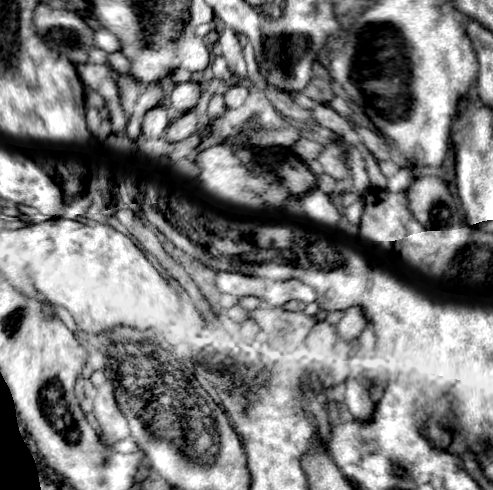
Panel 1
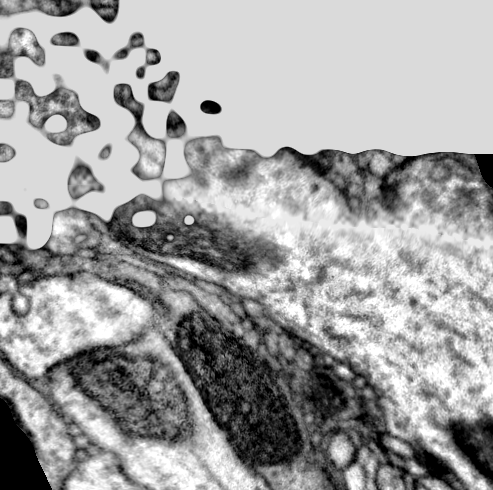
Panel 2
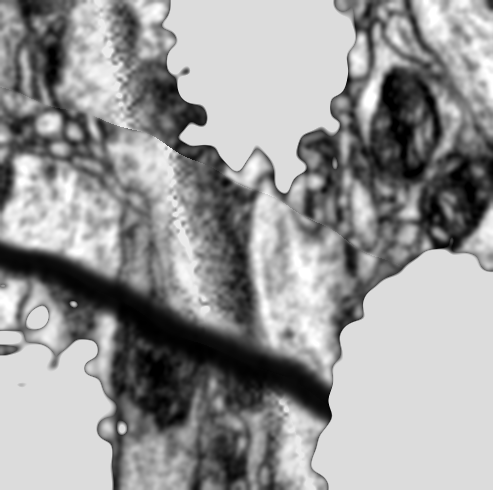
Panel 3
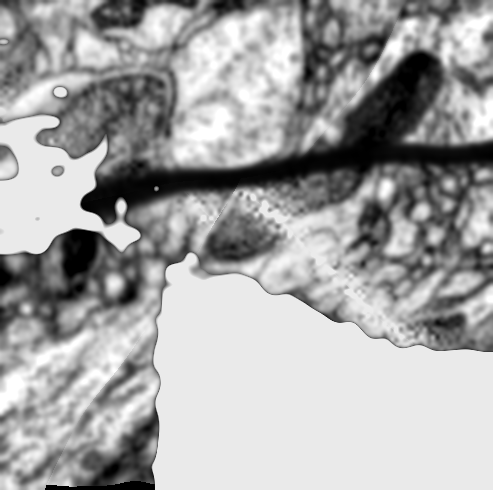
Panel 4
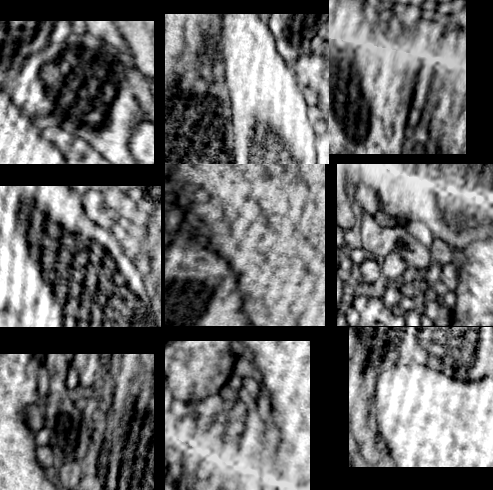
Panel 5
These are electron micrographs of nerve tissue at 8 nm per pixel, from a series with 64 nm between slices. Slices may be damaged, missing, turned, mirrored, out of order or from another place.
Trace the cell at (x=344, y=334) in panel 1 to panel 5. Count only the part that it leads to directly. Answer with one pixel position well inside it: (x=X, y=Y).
(x=44, y=455)

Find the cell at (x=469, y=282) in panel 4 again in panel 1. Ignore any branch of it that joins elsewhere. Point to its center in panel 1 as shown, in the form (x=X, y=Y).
(x=230, y=44)

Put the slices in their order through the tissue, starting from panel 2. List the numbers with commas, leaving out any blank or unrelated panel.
2, 3, 5, 4, 1

